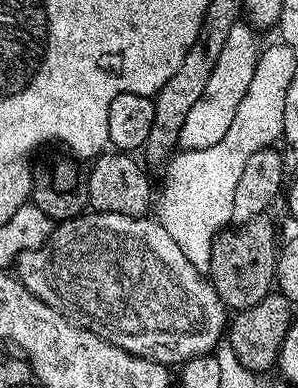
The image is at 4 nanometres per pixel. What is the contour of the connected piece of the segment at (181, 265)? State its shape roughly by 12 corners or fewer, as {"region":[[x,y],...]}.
{"region":[[83,212],[20,255],[32,296],[136,358],[228,330],[162,223]]}

